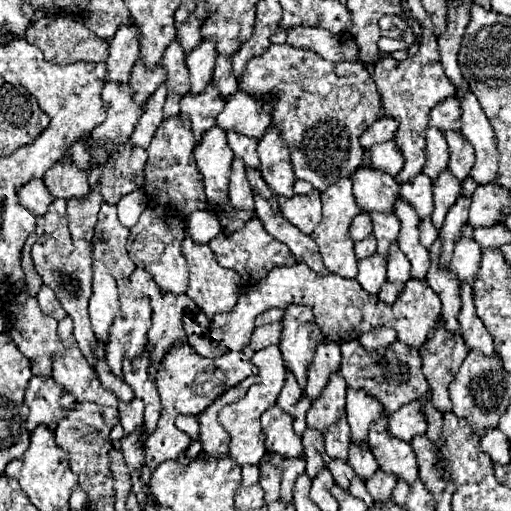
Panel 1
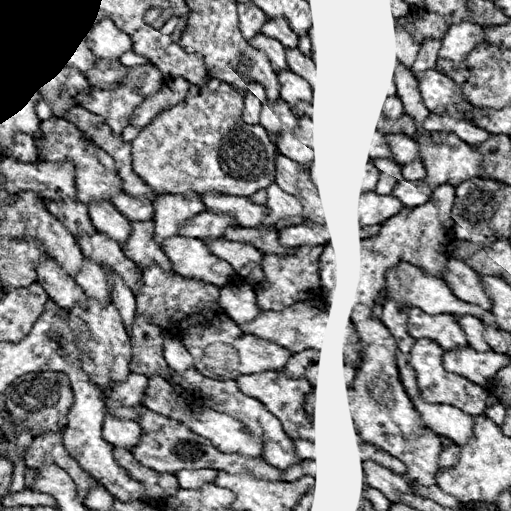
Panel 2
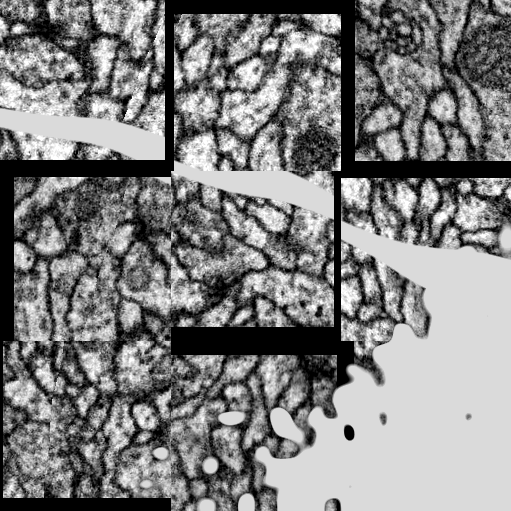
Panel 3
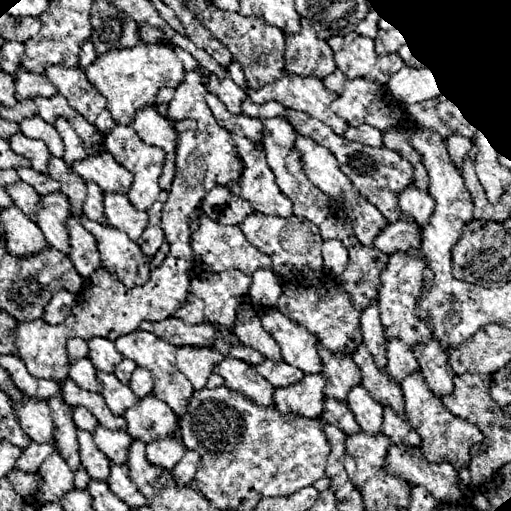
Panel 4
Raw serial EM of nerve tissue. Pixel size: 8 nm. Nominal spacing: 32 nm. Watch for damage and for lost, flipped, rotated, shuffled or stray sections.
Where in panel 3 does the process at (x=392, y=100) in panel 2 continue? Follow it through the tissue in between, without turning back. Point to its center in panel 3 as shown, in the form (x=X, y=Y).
(x=410, y=233)

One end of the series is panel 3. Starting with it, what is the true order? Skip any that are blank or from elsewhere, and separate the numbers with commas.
3, 1, 4, 2

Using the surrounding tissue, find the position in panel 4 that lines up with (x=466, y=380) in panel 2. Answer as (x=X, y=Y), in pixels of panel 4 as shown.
(x=119, y=159)

